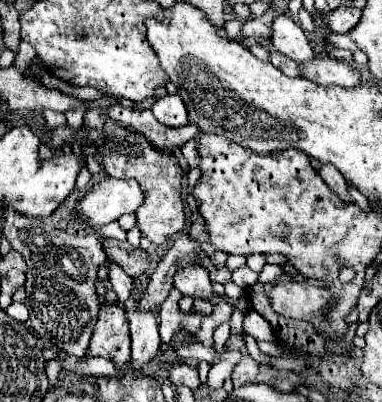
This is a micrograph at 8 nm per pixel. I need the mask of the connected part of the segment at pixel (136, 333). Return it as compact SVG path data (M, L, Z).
M133 290L133 296L125 302L125 312L131 328L131 370L143 370L159 354L159 330L153 314L139 314L135 310L135 300L141 292Z

